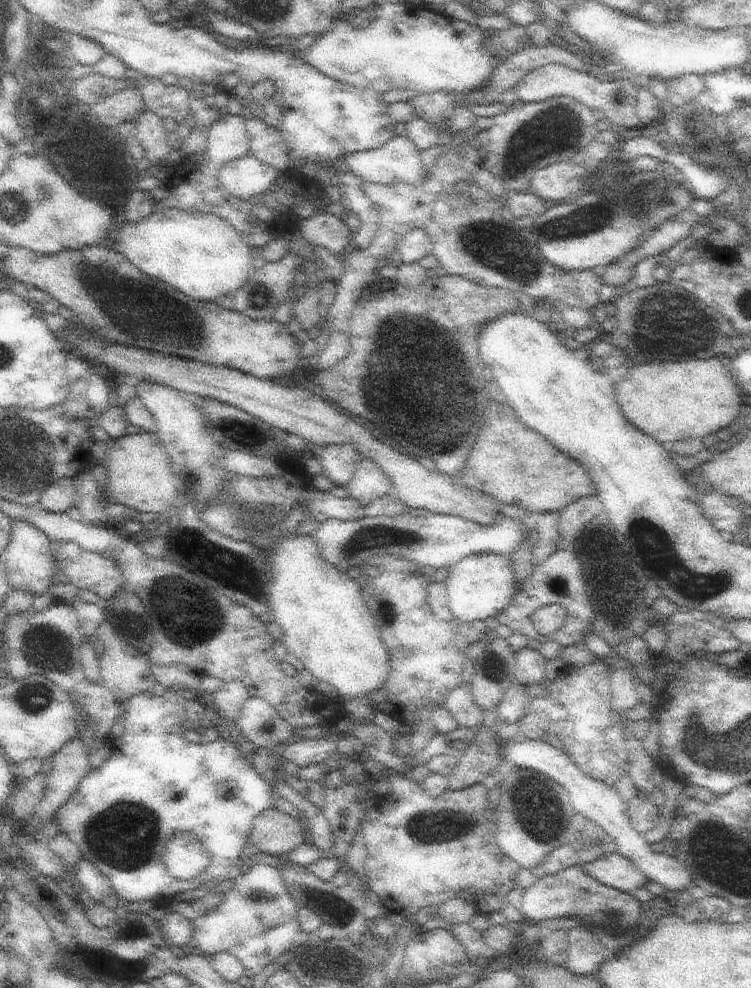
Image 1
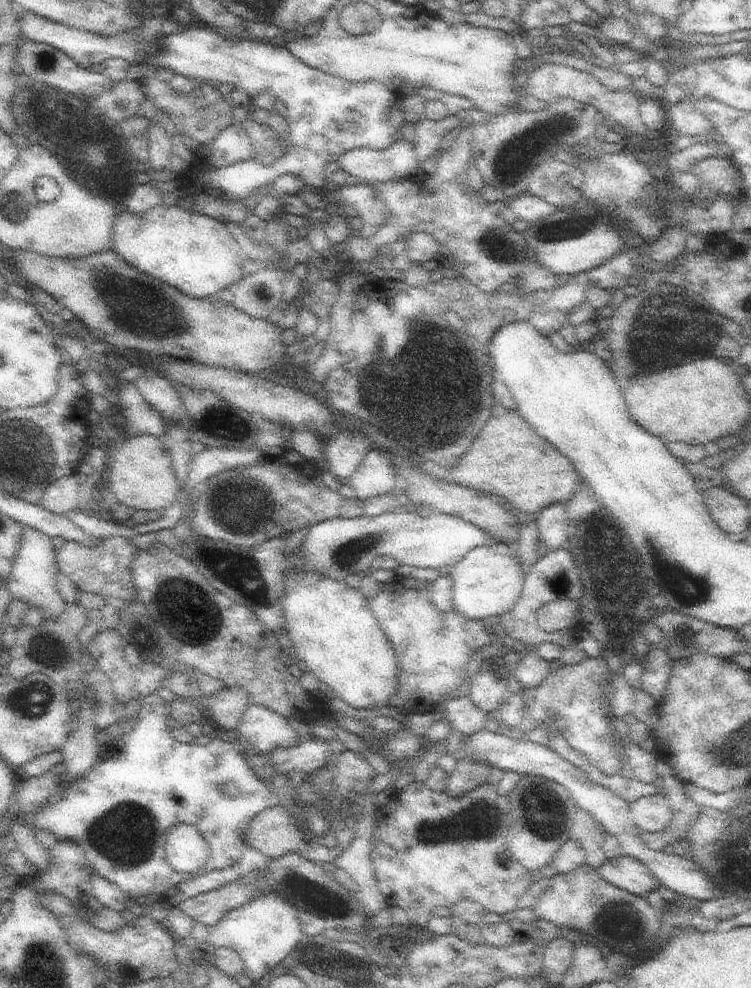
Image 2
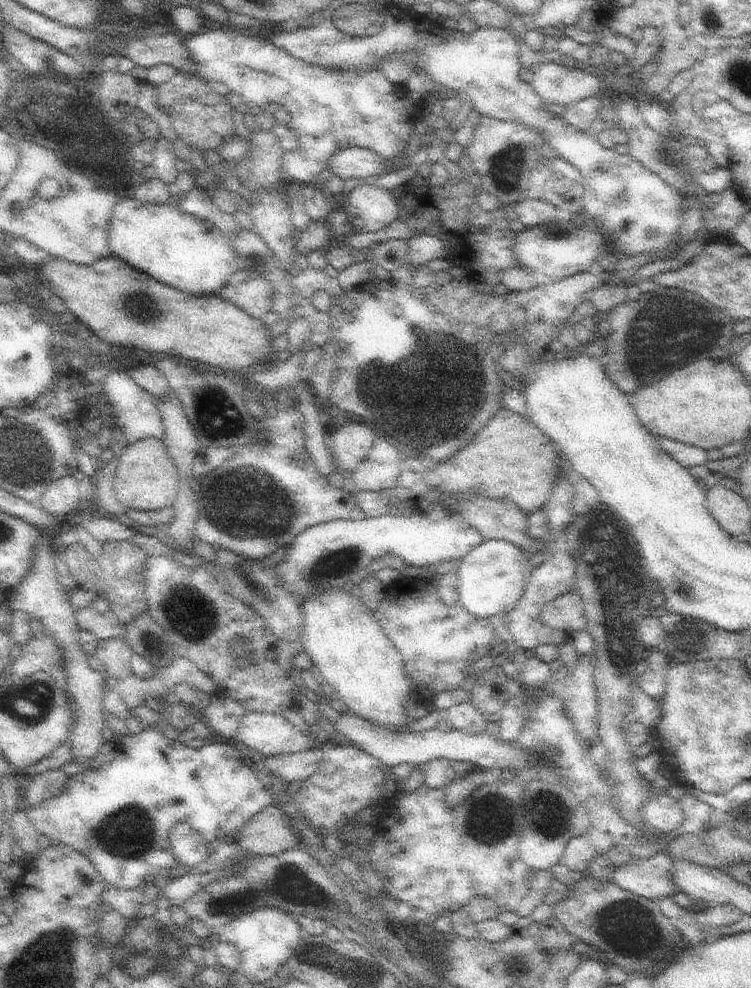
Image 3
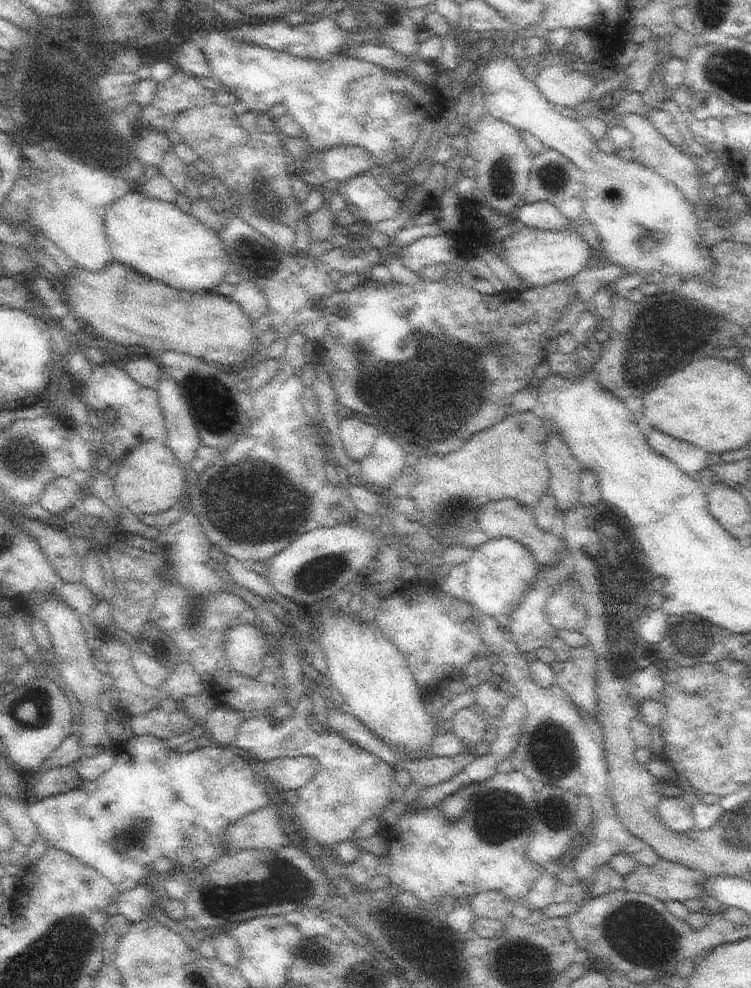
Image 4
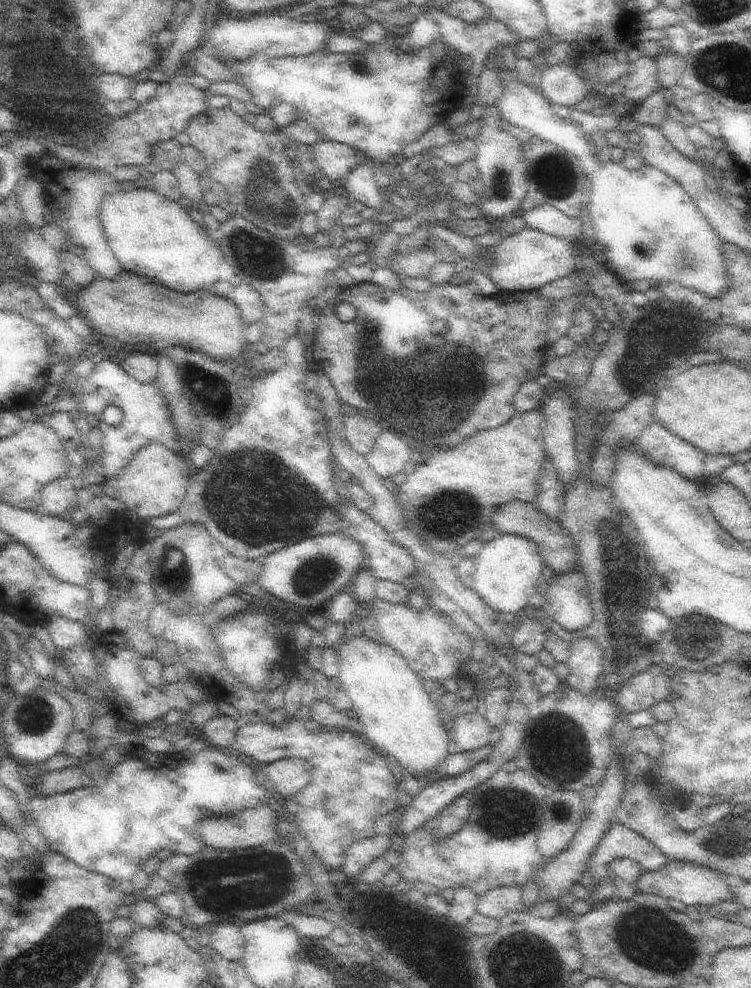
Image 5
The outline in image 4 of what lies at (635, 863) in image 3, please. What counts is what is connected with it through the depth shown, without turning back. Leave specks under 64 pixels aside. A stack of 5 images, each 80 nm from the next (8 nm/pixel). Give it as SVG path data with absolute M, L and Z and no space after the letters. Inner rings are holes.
M660 858L654 866L637 863L636 868L624 876L628 891L648 894L664 902L668 900L683 901L703 900L705 873L696 869Z

